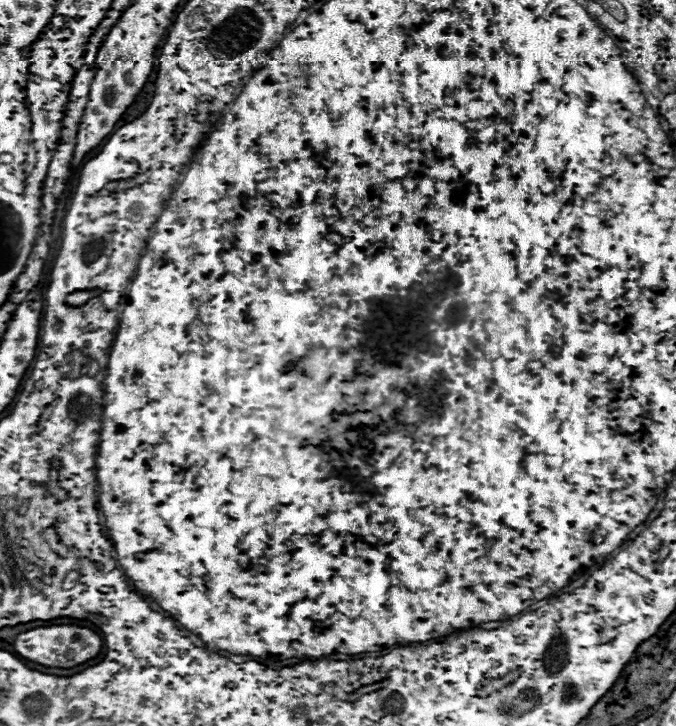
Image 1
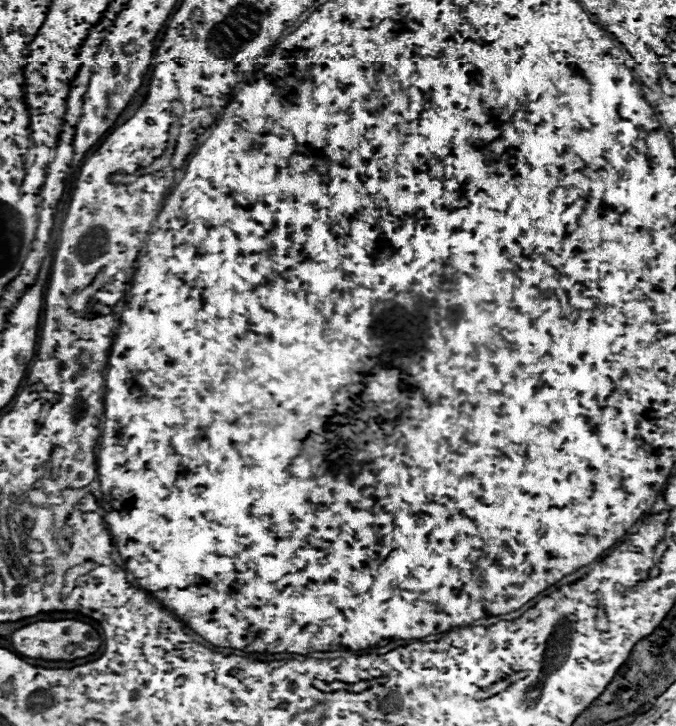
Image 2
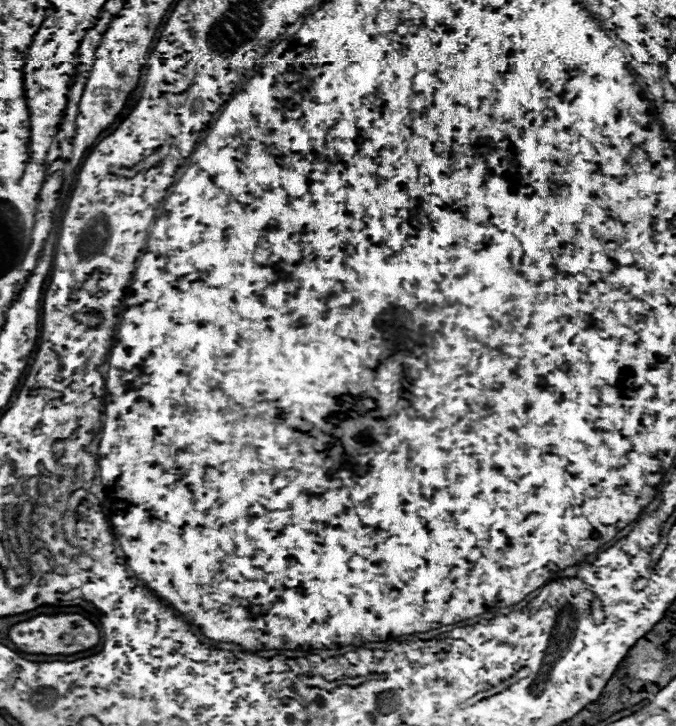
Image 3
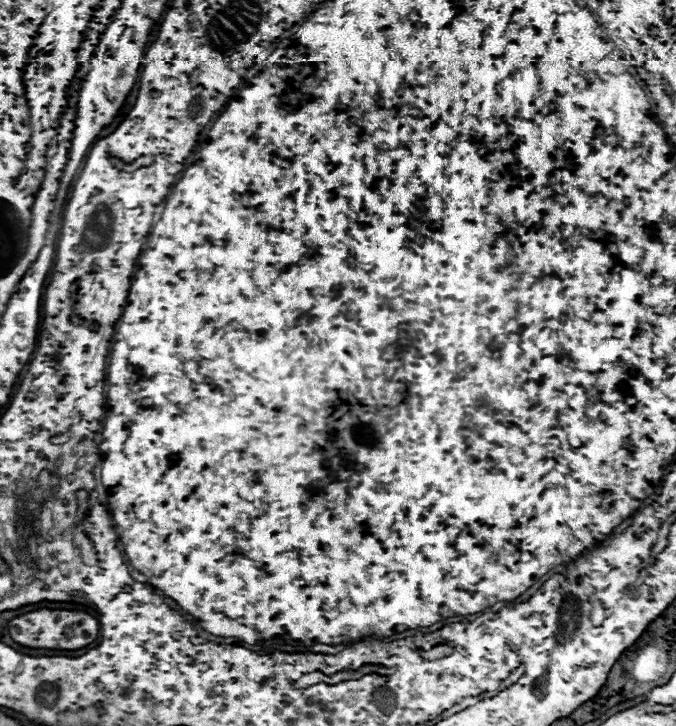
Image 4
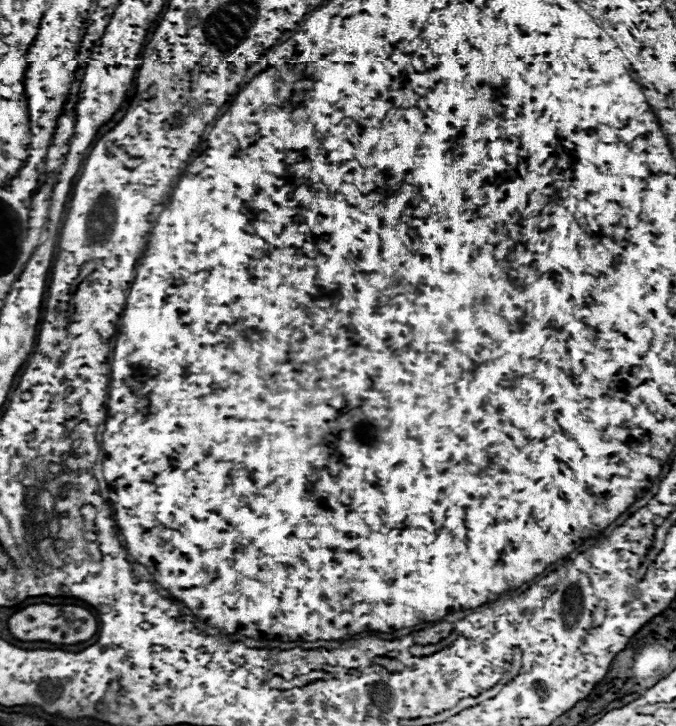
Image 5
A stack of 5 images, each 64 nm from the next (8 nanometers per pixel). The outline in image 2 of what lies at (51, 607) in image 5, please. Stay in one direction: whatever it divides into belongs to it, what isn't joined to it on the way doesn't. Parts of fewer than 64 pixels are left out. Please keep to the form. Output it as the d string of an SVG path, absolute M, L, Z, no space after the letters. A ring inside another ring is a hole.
M38 620L34 624L22 626L12 634L14 648L28 658L44 658L44 660L74 660L96 652L102 644L100 634L82 620Z

